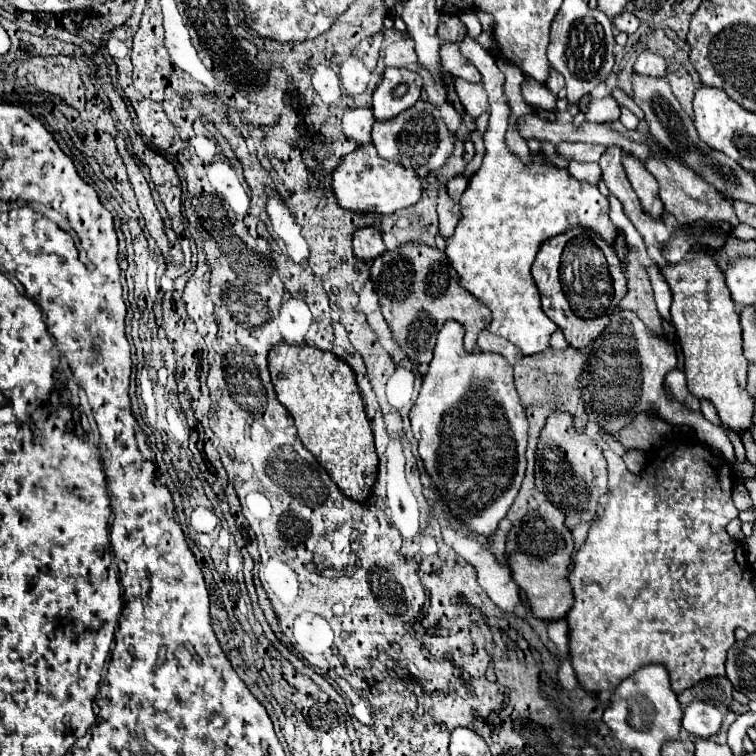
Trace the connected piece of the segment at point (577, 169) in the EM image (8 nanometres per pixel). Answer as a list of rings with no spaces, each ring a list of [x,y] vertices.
[[[570,161],[568,171],[572,173],[572,177],[576,177],[578,181],[586,181],[590,185],[598,185],[602,179],[602,171],[598,163],[582,163],[582,161]]]

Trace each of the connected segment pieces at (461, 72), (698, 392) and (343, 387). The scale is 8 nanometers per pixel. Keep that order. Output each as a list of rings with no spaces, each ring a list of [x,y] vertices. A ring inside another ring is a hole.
[[[444,43],[440,47],[440,63],[444,67],[444,71],[448,71],[454,77],[478,83],[480,81],[480,71],[476,71],[476,67],[472,67],[472,63],[468,63],[468,59],[464,59],[464,55],[460,53],[456,43]]]
[[[692,251],[692,259],[666,265],[660,269],[660,275],[672,293],[670,317],[676,327],[676,337],[684,349],[688,389],[698,399],[710,399],[718,409],[720,419],[732,431],[738,433],[750,429],[754,399],[746,393],[748,361],[742,355],[742,329],[714,251]]]
[[[282,343],[270,351],[270,373],[272,373],[276,397],[292,413],[302,445],[328,471],[332,481],[340,487],[340,491],[346,497],[364,503],[370,497],[372,487],[376,483],[378,457],[374,451],[374,435],[370,429],[370,421],[364,413],[364,401],[360,397],[360,389],[356,385],[356,377],[350,365],[338,359],[334,353],[320,351],[316,347],[308,347],[308,345],[292,347]]]

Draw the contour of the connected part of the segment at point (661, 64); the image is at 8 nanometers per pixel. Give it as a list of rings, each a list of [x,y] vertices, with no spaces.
[[[644,49],[636,59],[634,71],[644,73],[644,75],[654,75],[654,77],[664,77],[666,75],[666,61],[664,61],[664,57]]]

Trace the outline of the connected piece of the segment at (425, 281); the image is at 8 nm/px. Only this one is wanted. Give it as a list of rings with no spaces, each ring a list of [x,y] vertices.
[[[408,241],[392,251],[384,251],[380,259],[374,259],[372,281],[396,343],[416,363],[428,363],[428,351],[432,351],[432,331],[438,331],[444,321],[454,319],[464,325],[466,351],[472,351],[480,331],[486,329],[492,320],[488,307],[478,299],[472,299],[472,295],[460,287],[458,273],[448,263],[444,251],[428,247],[426,243]]]

